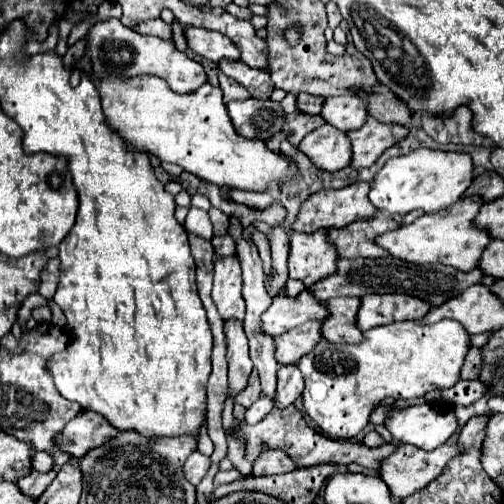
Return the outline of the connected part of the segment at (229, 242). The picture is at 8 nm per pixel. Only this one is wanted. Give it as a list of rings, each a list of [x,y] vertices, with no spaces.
[[[229,234],[225,236],[214,236],[211,243],[217,255],[221,257],[227,257],[229,255],[236,256],[235,241]]]

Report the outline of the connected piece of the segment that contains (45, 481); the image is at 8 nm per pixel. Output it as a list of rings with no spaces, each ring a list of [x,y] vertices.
[[[33,469],[27,477],[19,479],[17,485],[19,485],[19,489],[21,489],[25,495],[29,495],[29,497],[39,497],[39,495],[47,489],[47,485],[51,483],[51,479],[55,479],[55,471],[39,473],[39,471]]]

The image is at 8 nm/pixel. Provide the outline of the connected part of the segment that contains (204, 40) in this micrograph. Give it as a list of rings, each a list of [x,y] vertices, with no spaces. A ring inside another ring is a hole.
[[[185,27],[185,39],[187,39],[187,47],[195,55],[201,55],[209,61],[217,63],[223,57],[239,59],[239,49],[233,45],[233,41],[227,35],[219,31],[209,31],[203,27]]]

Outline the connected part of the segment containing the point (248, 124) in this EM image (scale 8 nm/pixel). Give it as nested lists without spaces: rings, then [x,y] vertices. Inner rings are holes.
[[[245,99],[245,101],[231,101],[227,103],[227,111],[235,129],[241,135],[257,137],[257,139],[271,139],[279,133],[285,125],[285,111],[281,103],[271,99]]]

